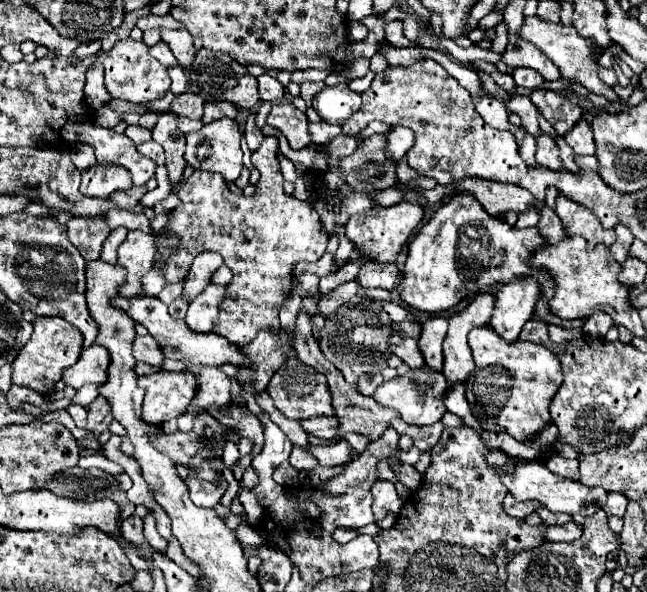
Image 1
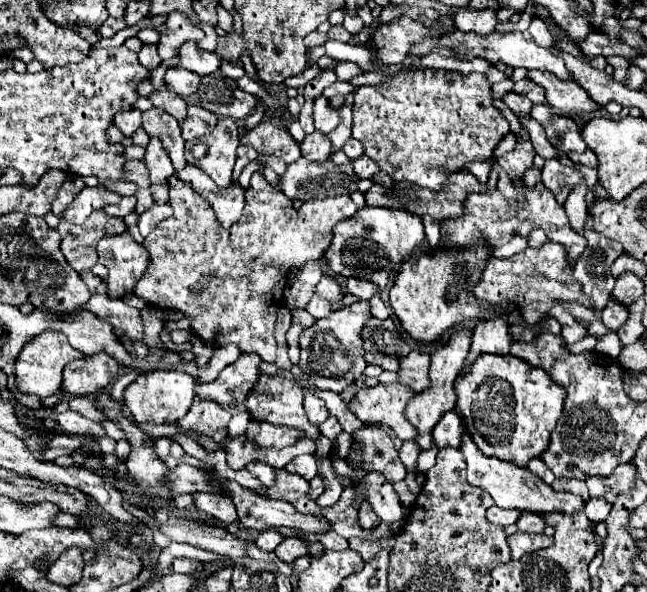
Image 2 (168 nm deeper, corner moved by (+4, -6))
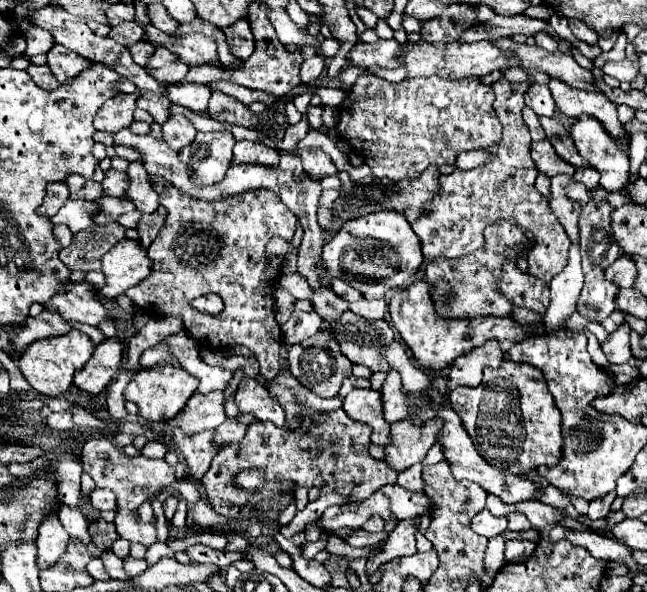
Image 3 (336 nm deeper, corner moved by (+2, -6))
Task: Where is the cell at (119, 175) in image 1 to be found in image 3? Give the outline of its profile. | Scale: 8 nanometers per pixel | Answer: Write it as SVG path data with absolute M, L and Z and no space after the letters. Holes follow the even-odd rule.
M78 199L78 201L68 201L50 221L54 225L64 223L70 227L72 233L78 233L78 231L82 231L94 223L96 213L100 213L100 205L96 201Z

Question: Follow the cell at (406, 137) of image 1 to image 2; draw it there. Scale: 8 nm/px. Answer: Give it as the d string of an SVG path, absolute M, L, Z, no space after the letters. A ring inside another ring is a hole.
M350 137L346 143L344 143L342 151L348 155L348 159L356 159L356 157L360 157L360 155L364 153L362 143L360 143L360 141L356 141L356 139L352 139L352 137Z

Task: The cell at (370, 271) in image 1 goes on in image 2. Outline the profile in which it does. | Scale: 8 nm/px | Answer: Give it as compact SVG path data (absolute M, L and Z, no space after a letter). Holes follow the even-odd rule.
M348 279L346 281L346 291L362 301L370 301L370 297L374 297L378 293L378 287L374 283L368 281L358 281L358 279Z

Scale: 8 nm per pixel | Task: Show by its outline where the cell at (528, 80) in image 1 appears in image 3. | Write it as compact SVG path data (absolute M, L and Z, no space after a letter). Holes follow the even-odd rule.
M530 85L530 89L524 95L526 105L536 113L536 115L546 115L552 117L556 111L554 99L550 95L550 89L546 85Z

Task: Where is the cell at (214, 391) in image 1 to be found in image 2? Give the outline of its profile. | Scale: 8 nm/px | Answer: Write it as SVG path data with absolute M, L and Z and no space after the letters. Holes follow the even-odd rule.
M194 397L190 411L178 421L178 427L192 431L200 437L210 437L218 445L218 449L222 449L226 435L228 435L226 425L228 425L230 417L232 415L226 409L222 409L220 405Z

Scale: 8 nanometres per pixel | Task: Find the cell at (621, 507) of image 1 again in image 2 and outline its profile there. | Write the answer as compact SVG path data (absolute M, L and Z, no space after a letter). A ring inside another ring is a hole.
M588 499L588 503L584 505L584 513L590 517L590 521L604 521L610 513L612 505L608 501L600 499Z

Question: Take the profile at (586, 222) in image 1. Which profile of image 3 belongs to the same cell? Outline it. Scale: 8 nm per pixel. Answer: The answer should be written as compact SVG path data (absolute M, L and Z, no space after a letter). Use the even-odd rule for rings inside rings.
M498 79L492 85L496 95L494 111L504 125L502 141L494 145L494 149L488 149L496 157L482 167L442 175L438 197L434 197L430 205L426 205L426 209L430 211L428 217L422 217L412 225L422 241L426 261L432 261L434 257L458 259L470 255L476 249L482 249L484 229L488 225L494 225L498 219L506 219L516 227L534 233L536 247L528 255L530 275L542 279L544 283L550 283L550 279L566 267L570 239L556 215L550 211L548 199L534 185L538 169L530 155L532 139L526 123L522 121L524 93L528 87L530 83L510 83L506 79Z

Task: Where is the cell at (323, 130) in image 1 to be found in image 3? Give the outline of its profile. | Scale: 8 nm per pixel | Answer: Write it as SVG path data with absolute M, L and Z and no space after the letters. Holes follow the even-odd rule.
M302 149L300 157L302 157L302 165L306 167L306 173L310 173L310 177L324 179L338 171L334 161L322 149Z

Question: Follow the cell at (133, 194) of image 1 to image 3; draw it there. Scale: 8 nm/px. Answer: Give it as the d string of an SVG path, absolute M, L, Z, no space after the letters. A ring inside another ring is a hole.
M100 197L98 203L102 205L102 213L98 213L94 217L94 223L98 225L106 225L110 221L116 221L120 215L134 211L134 203L128 199L116 199L116 197Z

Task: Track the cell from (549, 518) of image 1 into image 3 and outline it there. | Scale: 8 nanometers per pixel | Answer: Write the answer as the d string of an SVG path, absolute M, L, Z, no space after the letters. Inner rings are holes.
M508 515L508 531L528 531L528 529L532 529L532 525L524 515Z

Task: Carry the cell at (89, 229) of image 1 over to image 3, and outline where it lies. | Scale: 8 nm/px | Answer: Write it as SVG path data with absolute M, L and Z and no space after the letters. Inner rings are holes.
M118 221L110 225L90 225L90 229L74 233L72 243L60 251L60 259L72 271L100 271L102 255L106 255L124 237L126 227Z

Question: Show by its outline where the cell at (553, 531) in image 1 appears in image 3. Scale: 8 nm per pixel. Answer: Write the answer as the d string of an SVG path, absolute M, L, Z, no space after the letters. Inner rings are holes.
M510 539L506 541L506 551L504 551L504 557L506 561L510 563L520 563L520 561L526 561L532 553L534 553L534 547L538 543L534 541L526 541L526 539Z

